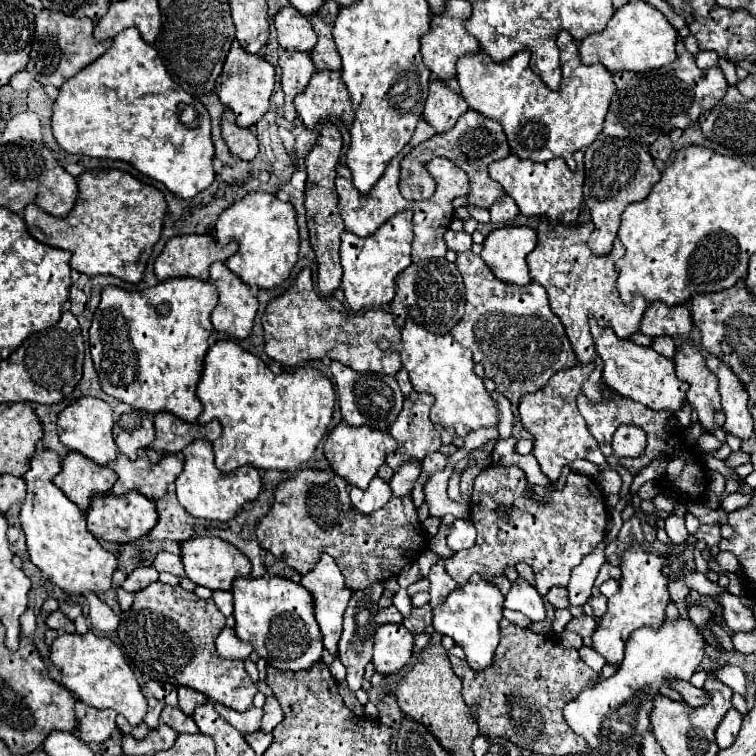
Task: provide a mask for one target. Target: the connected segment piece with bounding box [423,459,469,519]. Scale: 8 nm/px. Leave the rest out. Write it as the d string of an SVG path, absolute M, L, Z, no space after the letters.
M451 459L449 469L437 471L423 487L423 499L429 507L429 513L433 517L443 517L443 515L453 515L455 519L467 519L469 513L469 503L467 501L451 501L447 495L447 483L449 483L449 475L453 471L455 461Z

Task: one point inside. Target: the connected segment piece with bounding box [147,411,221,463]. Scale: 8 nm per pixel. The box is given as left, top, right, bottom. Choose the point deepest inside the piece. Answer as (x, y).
(172, 434)

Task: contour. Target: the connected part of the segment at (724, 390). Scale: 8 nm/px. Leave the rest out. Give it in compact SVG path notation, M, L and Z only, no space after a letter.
M715 355L707 357L707 367L719 377L721 405L723 405L723 413L727 415L723 429L743 441L749 439L753 433L753 417L747 409L749 395L741 379L729 367L723 367L723 363Z

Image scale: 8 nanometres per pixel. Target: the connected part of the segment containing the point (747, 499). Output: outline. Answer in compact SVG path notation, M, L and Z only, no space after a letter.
M733 493L733 495L727 495L727 497L721 501L721 507L723 507L727 513L731 513L731 511L735 511L735 509L747 507L747 505L751 503L751 499L753 499L753 493Z

